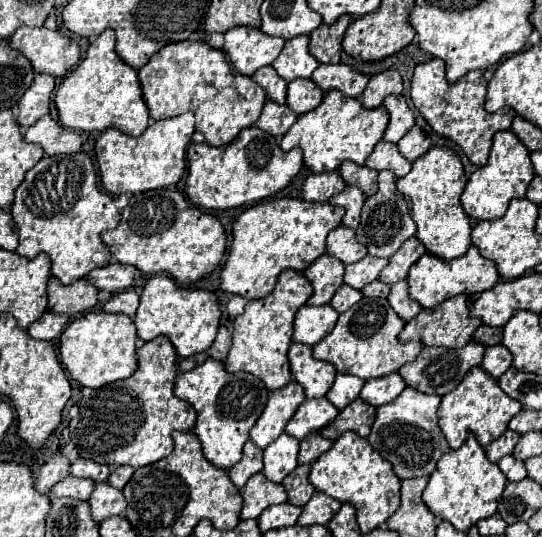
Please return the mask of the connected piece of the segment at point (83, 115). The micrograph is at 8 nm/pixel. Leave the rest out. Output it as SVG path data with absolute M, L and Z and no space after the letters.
M104 30L88 48L86 58L64 78L56 90L54 102L58 108L60 122L68 128L78 128L84 132L96 132L106 128L118 128L128 136L140 136L148 128L148 108L138 84L138 72L124 64L114 50L116 34L114 30Z

